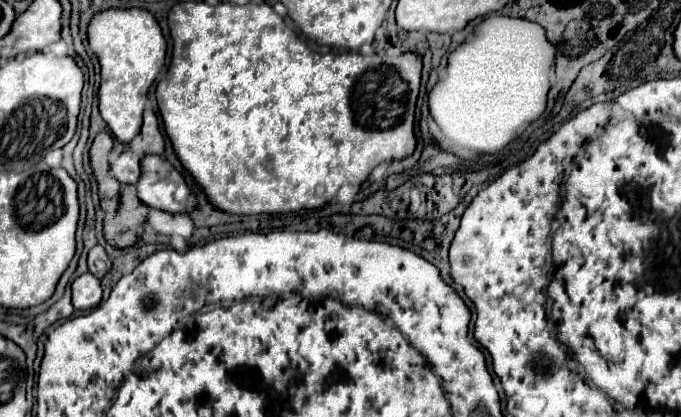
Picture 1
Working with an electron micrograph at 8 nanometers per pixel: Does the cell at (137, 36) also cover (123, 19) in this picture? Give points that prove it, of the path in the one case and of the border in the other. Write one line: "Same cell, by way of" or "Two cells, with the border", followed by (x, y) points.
Same cell, by way of (133, 27)

